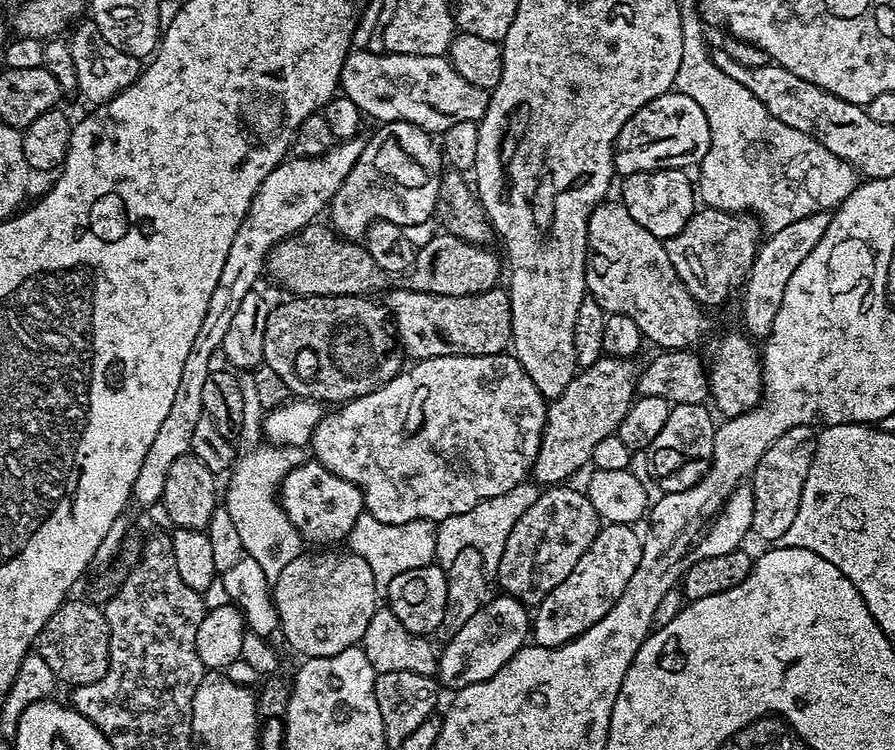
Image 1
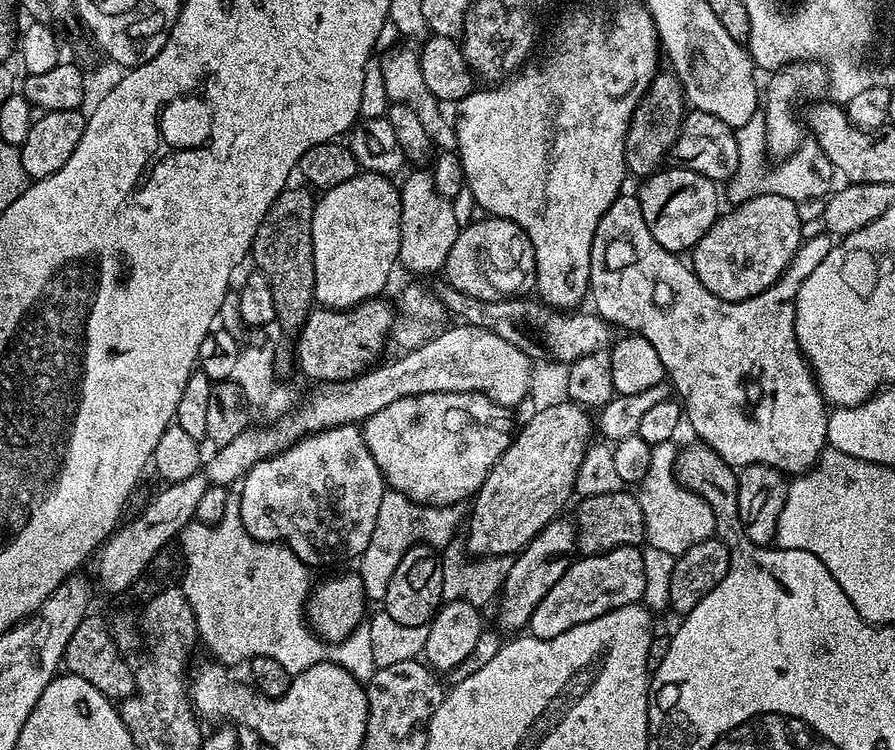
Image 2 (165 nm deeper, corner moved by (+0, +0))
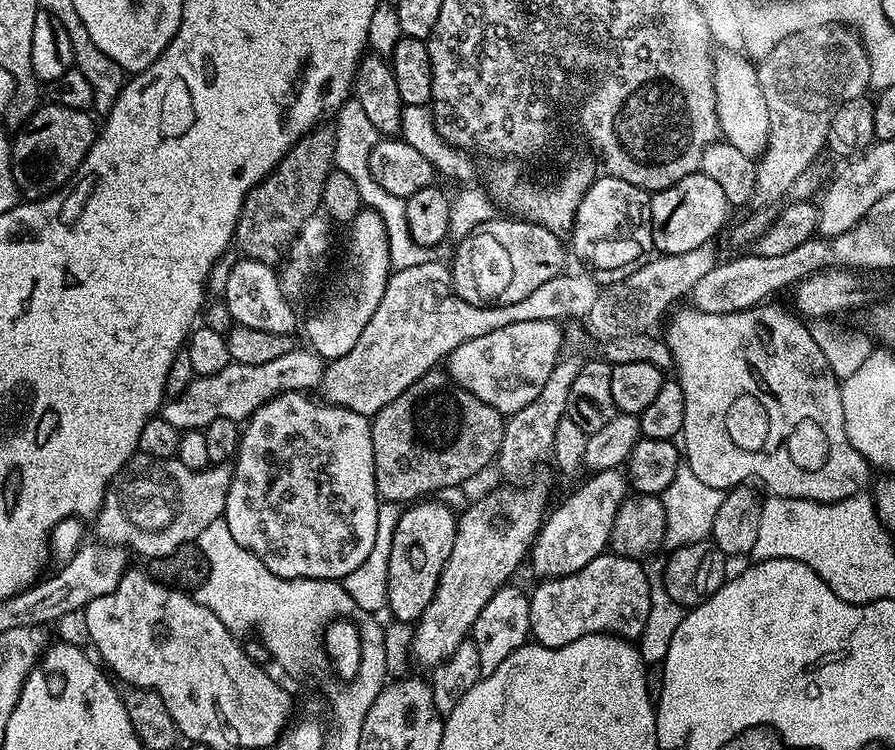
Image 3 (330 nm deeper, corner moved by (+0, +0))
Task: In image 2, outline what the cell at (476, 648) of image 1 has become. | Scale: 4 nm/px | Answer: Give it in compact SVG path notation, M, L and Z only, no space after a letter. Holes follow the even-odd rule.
M564 518L553 520L526 547L520 549L512 561L503 589L498 596L500 624L506 631L512 632L508 634L516 634L527 629L538 602L542 602L542 598L550 594L550 586L554 586L554 582L558 582L562 574L566 574L577 552L576 529L569 521L567 524Z

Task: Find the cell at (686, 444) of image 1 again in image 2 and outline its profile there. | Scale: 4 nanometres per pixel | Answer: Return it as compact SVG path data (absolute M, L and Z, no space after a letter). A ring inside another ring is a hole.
M703 442L688 444L676 453L675 473L681 486L700 495L716 515L715 535L724 541L729 552L742 552L749 547L738 510L738 476L732 465L726 463L713 448Z

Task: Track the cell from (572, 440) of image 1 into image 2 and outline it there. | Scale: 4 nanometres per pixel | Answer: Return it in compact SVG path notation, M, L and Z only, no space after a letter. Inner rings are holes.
M571 402L547 407L546 410L533 411L529 420L525 422L524 429L521 432L519 429L513 435L510 446L504 451L502 458L494 462L486 482L482 482L482 486L477 490L472 517L469 515L466 520L466 548L473 557L511 557L519 553L520 549L526 547L544 527L563 513L560 511L563 510L564 503L574 496L578 466L582 466L582 458L594 436L594 420L587 414L589 415L581 405Z

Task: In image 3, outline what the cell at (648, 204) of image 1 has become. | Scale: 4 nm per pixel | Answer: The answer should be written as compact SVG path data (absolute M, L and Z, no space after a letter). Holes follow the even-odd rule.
M699 170L674 182L674 186L651 193L653 249L663 255L676 255L713 241L728 218L728 194L725 188L714 182L714 178Z

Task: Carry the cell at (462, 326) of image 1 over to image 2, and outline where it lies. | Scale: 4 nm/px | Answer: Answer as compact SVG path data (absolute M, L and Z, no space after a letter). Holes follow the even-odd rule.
M384 298L367 300L347 310L331 310L320 306L309 312L296 340L294 364L312 380L343 382L370 369L381 359L384 343L394 332L396 313Z

